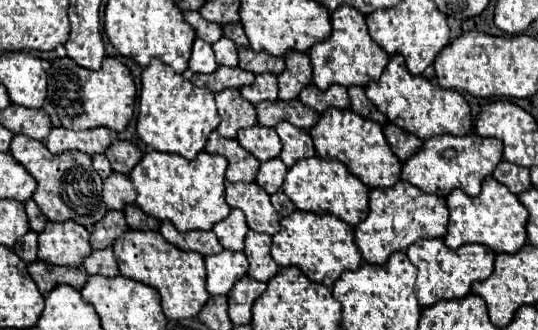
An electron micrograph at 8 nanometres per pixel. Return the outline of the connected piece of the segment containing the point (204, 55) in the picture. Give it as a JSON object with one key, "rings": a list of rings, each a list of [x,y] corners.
{"rings":[[[199,38],[195,40],[193,54],[189,60],[189,70],[191,72],[203,72],[203,74],[211,74],[217,70],[217,62],[215,62],[215,54],[211,50],[211,44],[207,44]]]}

